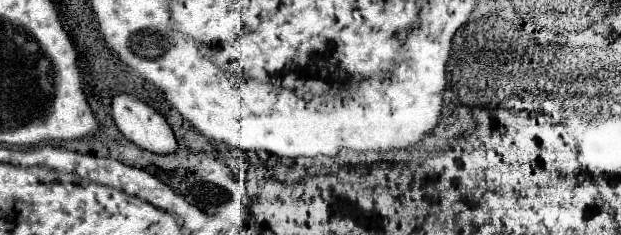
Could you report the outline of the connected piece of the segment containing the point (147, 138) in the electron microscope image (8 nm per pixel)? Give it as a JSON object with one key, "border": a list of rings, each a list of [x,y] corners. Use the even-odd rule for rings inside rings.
{"border":[[[116,95],[112,99],[112,119],[120,133],[136,147],[158,155],[168,155],[178,149],[166,119],[132,95]]]}

